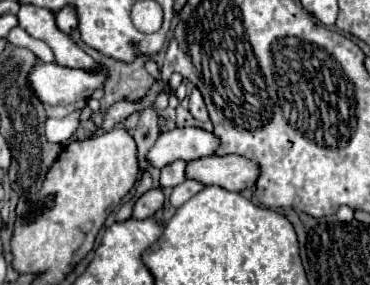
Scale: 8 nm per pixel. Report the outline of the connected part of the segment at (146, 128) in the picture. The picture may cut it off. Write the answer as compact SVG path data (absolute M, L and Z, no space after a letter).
M147 108L147 110L143 110L143 114L139 118L139 124L137 124L135 132L133 132L137 150L139 150L139 164L141 164L141 168L149 168L147 160L145 160L145 154L153 146L153 142L157 140L157 136L159 136L157 112L153 108Z

